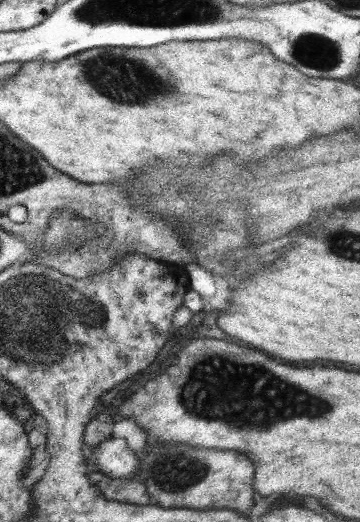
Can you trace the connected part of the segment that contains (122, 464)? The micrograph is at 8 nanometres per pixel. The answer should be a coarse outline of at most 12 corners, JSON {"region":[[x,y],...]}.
{"region":[[123,438],[85,448],[86,462],[111,479],[139,472]]}

